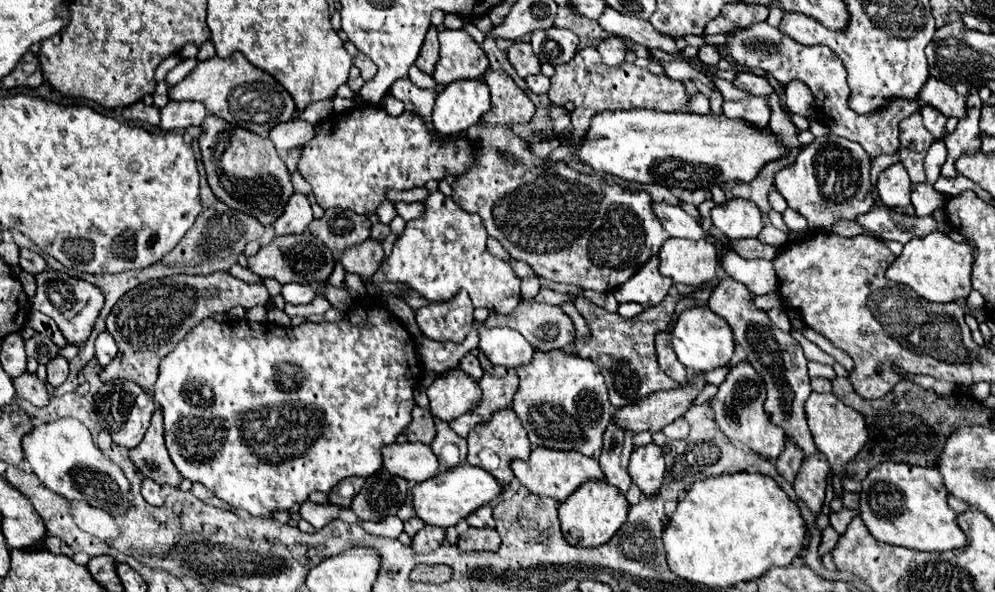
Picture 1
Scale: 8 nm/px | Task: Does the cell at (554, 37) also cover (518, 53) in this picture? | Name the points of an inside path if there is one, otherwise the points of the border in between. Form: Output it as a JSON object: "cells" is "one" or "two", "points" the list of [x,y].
{"cells":"two","points":[[528,39],[531,43],[533,52],[535,53],[535,56],[537,56],[537,58],[539,59],[540,63]]}

